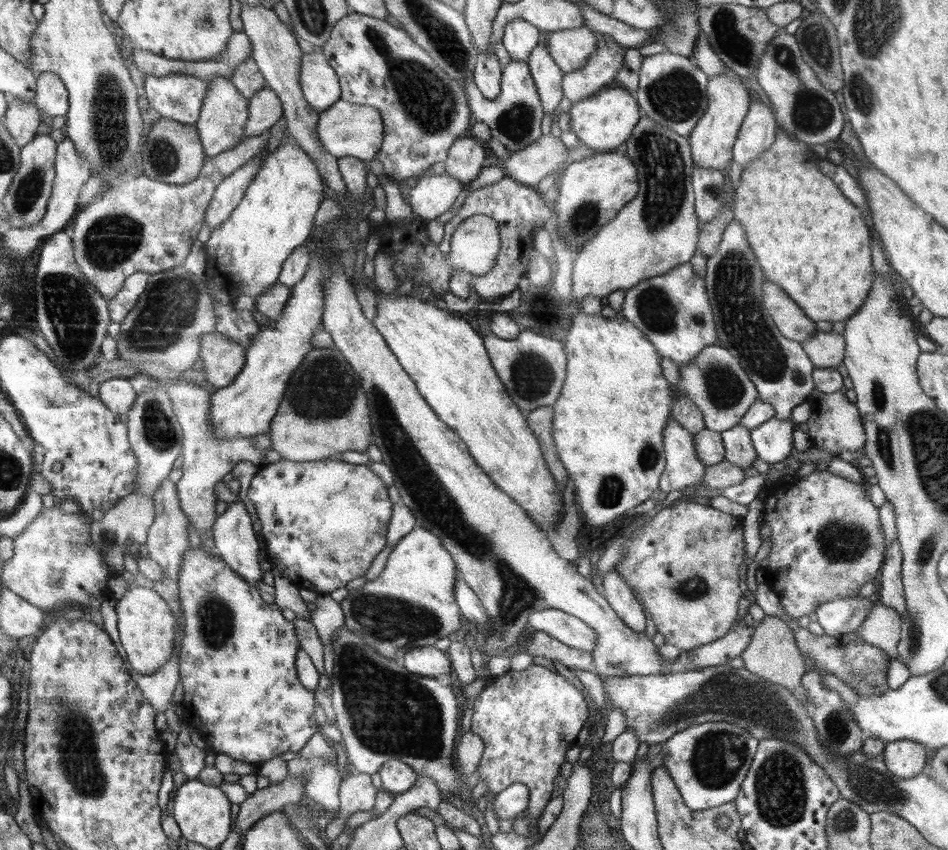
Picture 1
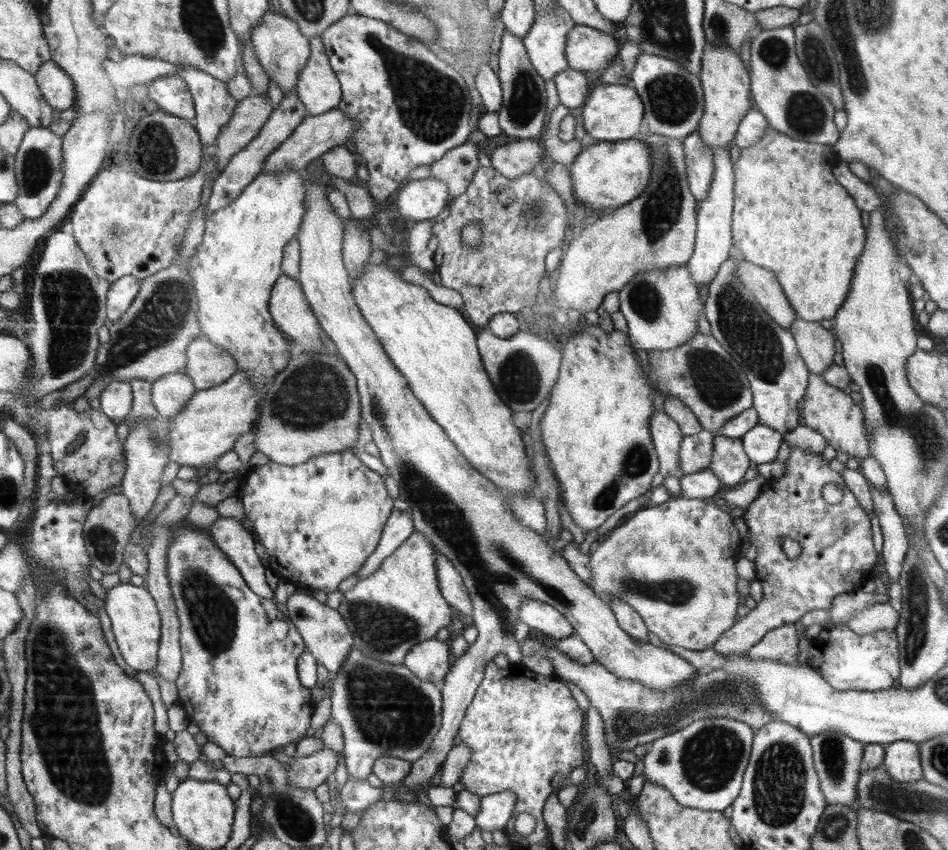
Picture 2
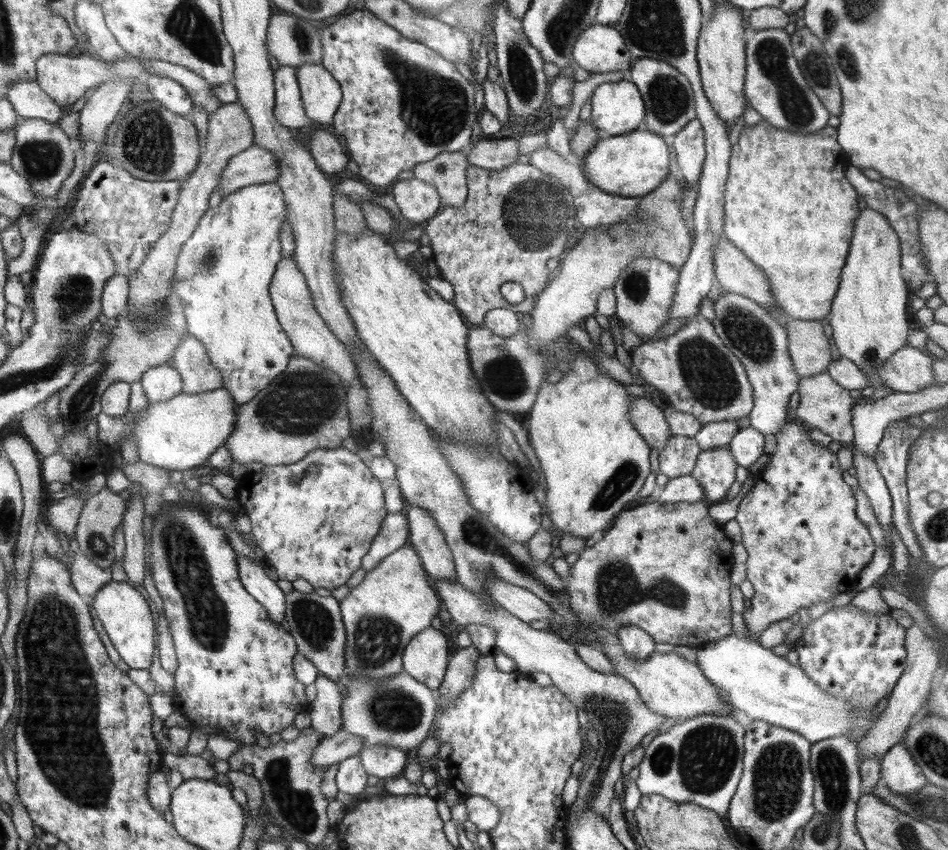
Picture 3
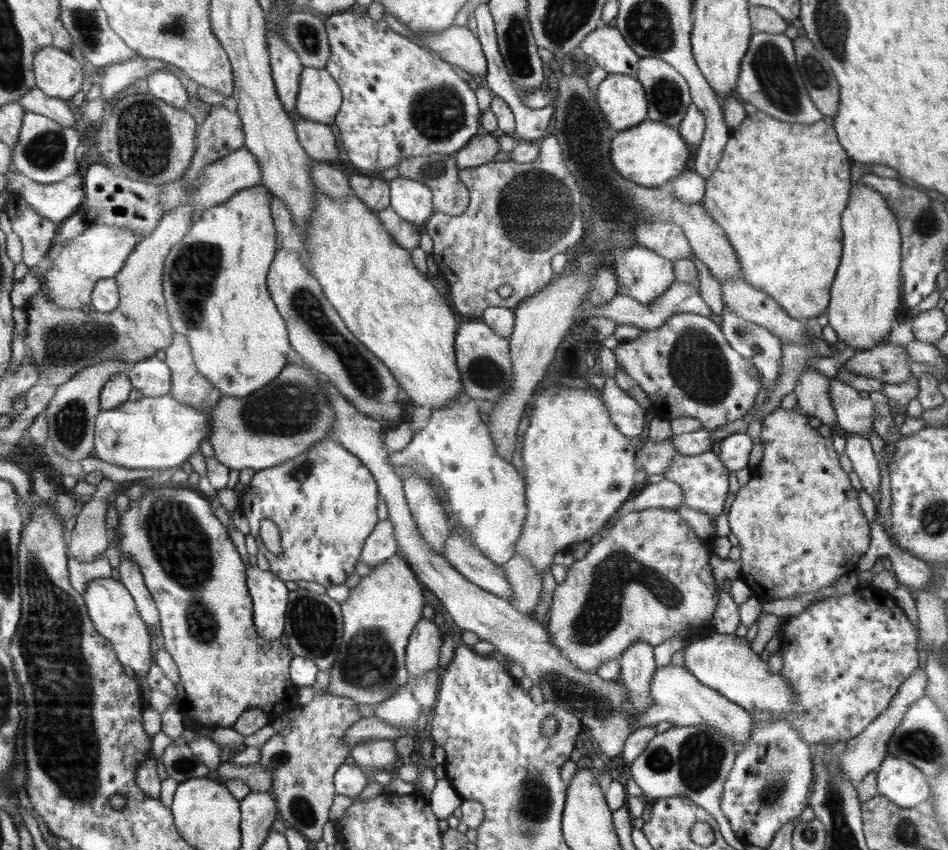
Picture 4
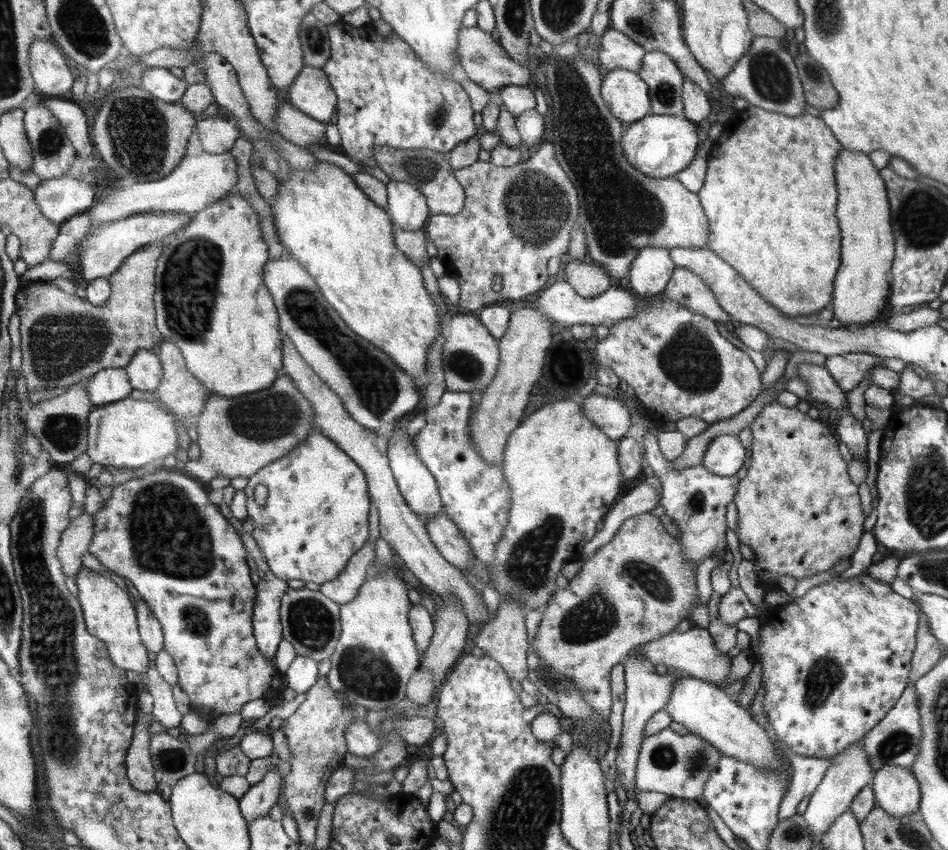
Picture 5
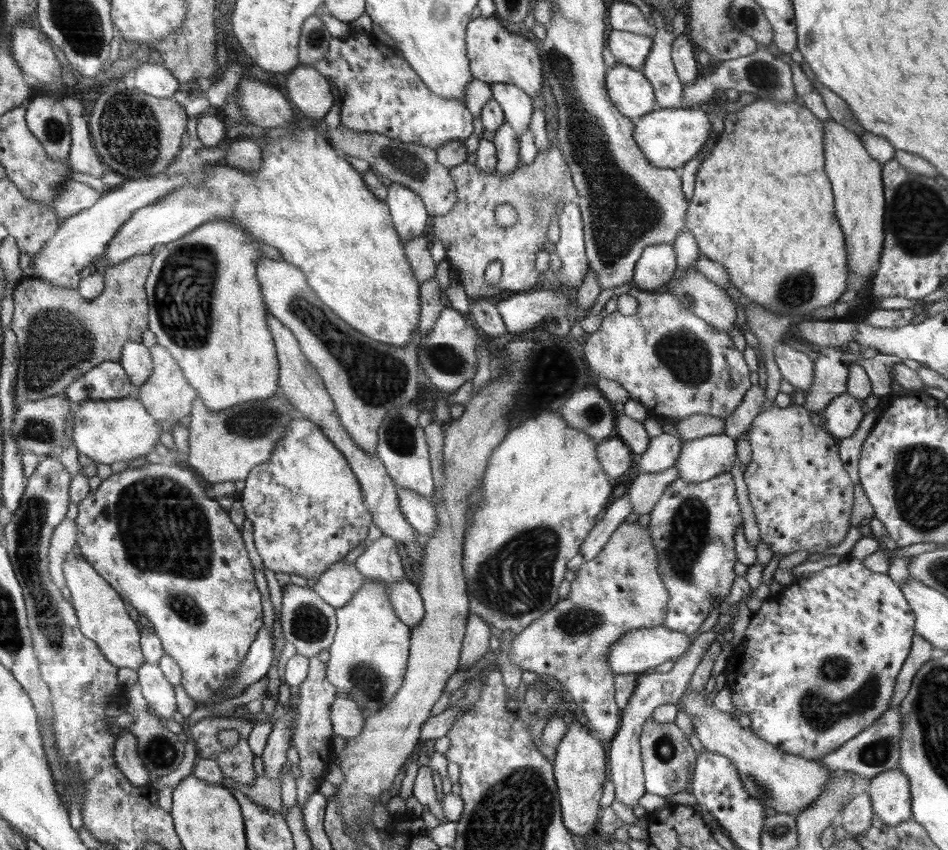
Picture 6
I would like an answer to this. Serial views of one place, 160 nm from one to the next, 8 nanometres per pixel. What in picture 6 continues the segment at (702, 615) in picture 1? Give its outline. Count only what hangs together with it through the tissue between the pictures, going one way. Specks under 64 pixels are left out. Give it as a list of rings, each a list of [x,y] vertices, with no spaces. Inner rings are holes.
[[[624,521],[610,535],[598,556],[578,567],[576,578],[571,582],[570,594],[565,599],[560,598],[546,614],[519,632],[509,652],[511,661],[522,670],[530,670],[539,675],[548,674],[560,682],[572,695],[573,704],[583,720],[592,730],[602,734],[603,742],[610,742],[614,738],[619,729],[622,711],[615,701],[615,674],[607,661],[611,644],[629,630],[662,626],[666,618],[669,592],[660,578],[651,538],[653,536],[648,527]]]

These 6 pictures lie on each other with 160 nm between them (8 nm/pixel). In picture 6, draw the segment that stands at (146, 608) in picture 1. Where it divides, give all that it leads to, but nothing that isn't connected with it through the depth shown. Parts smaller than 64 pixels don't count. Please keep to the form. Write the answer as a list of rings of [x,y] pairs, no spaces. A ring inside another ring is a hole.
[[[74,552],[67,554],[63,564],[63,573],[67,587],[68,599],[75,608],[80,632],[94,641],[110,664],[116,668],[132,668],[138,670],[145,661],[139,641],[140,631],[136,621],[132,620],[124,607],[124,599],[104,580],[94,567]]]

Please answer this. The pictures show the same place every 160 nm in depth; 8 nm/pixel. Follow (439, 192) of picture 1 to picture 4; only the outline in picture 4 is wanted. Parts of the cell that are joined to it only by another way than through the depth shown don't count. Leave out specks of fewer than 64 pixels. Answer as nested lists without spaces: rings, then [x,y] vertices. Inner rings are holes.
[[[397,177],[388,181],[390,207],[400,218],[412,224],[422,225],[436,211],[432,191],[422,182]]]

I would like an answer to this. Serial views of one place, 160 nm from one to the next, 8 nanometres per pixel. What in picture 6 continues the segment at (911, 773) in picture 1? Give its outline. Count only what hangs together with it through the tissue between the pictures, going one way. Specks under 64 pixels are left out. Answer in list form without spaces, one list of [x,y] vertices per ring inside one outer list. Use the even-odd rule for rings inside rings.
[[[899,769],[878,774],[868,792],[872,810],[886,826],[898,826],[912,819],[908,778]]]

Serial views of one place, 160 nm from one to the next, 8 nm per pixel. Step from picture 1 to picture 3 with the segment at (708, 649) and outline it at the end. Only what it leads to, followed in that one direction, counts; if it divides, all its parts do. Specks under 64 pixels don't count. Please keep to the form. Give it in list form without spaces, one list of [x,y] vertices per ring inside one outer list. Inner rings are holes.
[[[787,422],[776,437],[776,451],[771,455],[772,459],[768,467],[762,469],[757,475],[754,475],[753,487],[746,493],[740,505],[735,520],[738,522],[742,533],[742,546],[748,553],[747,563],[745,564],[747,579],[752,583],[755,593],[751,598],[751,607],[742,612],[744,622],[755,636],[760,636],[762,631],[773,622],[790,618],[792,614],[796,614],[800,608],[810,608],[812,604],[820,604],[820,602],[830,602],[836,594],[846,592],[852,589],[857,583],[860,571],[872,560],[876,550],[873,538],[869,533],[866,525],[858,520],[856,507],[856,499],[853,495],[851,486],[843,479],[842,469],[837,459],[837,453],[834,453],[827,446],[820,446],[814,442],[809,435],[808,428],[804,425],[798,426],[796,423]]]

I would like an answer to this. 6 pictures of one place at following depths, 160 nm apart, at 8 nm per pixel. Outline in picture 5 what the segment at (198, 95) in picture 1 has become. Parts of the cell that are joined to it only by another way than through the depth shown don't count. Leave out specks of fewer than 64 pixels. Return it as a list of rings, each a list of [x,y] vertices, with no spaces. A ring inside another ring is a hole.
[[[161,67],[146,68],[140,86],[164,102],[176,103],[186,92],[188,83]]]

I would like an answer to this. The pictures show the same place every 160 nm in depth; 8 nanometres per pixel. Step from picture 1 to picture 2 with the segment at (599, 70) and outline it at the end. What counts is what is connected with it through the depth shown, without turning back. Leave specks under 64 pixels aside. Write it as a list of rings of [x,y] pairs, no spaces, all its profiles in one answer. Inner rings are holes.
[[[568,67],[554,78],[560,104],[578,112],[588,96],[588,78],[585,71],[574,70]]]

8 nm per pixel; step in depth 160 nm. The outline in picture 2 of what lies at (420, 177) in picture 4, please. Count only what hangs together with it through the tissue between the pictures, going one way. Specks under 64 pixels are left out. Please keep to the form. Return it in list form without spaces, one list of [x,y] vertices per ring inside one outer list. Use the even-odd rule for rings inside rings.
[[[471,141],[450,149],[440,160],[430,165],[430,177],[444,182],[452,198],[466,192],[468,182],[479,165],[478,150],[479,145]]]

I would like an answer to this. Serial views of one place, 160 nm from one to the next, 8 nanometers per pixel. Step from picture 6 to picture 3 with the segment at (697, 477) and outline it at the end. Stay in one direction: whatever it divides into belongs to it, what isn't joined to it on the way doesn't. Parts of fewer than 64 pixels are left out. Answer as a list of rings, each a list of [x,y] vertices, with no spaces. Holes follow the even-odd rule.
[[[752,427],[740,428],[732,437],[728,448],[737,466],[749,468],[764,452],[764,435]]]

